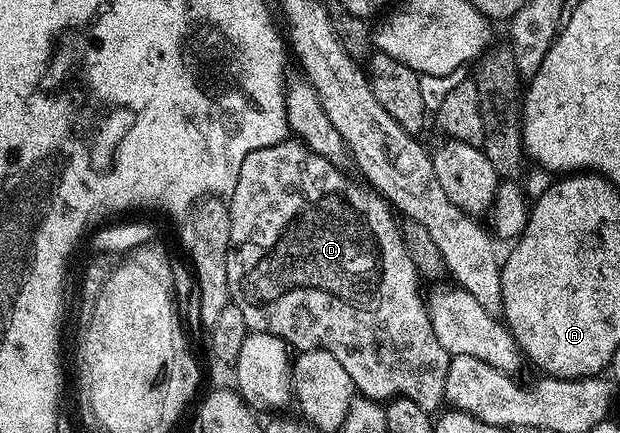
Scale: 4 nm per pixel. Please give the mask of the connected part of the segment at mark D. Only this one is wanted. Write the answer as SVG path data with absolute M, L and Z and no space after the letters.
M293 138L243 158L239 182L227 200L231 218L229 299L239 306L250 332L278 336L293 350L322 348L335 354L343 370L351 374L354 389L368 400L388 402L395 396L406 396L424 412L436 413L446 403L444 387L451 357L431 330L418 270L407 254L390 205L380 195L368 196L349 184L337 167Z

